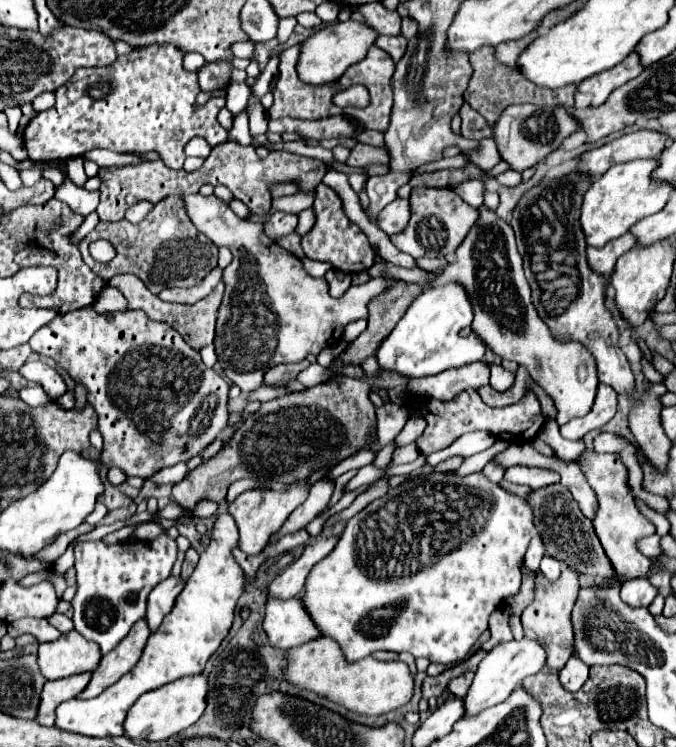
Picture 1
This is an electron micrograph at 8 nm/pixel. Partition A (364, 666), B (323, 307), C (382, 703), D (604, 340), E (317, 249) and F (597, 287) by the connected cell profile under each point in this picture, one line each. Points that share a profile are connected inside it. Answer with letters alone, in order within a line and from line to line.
A C
B
D F
E

